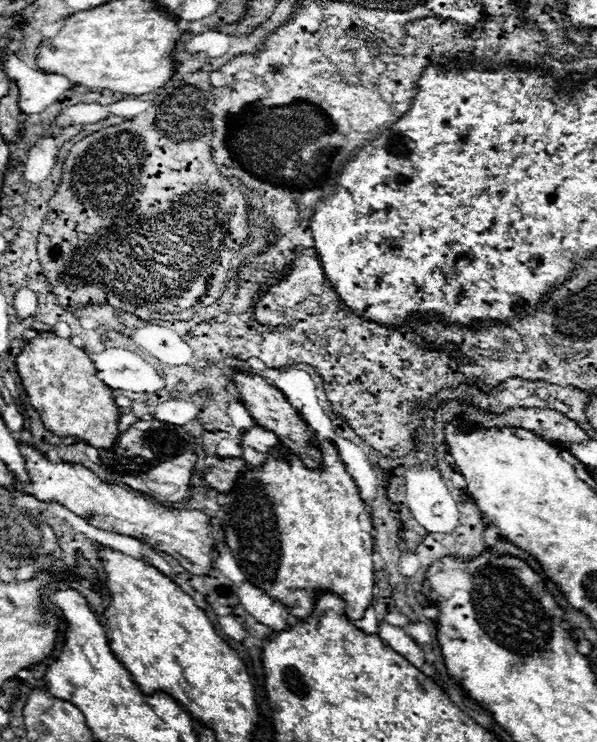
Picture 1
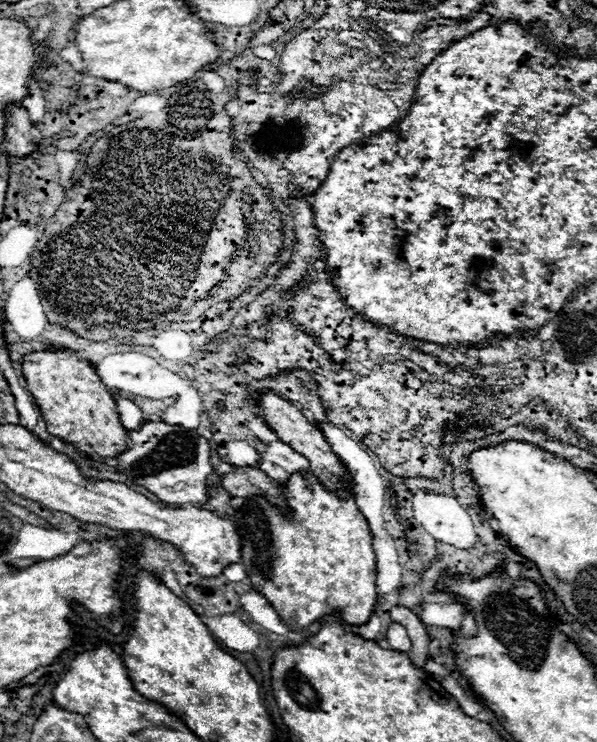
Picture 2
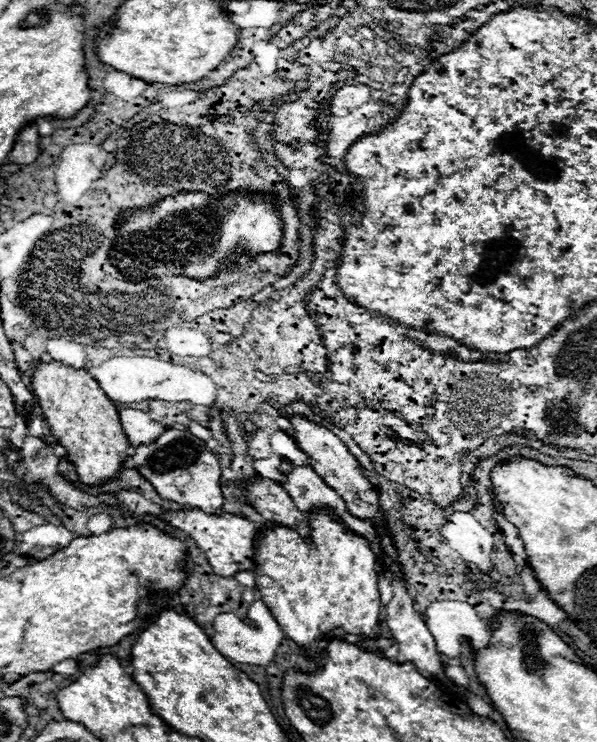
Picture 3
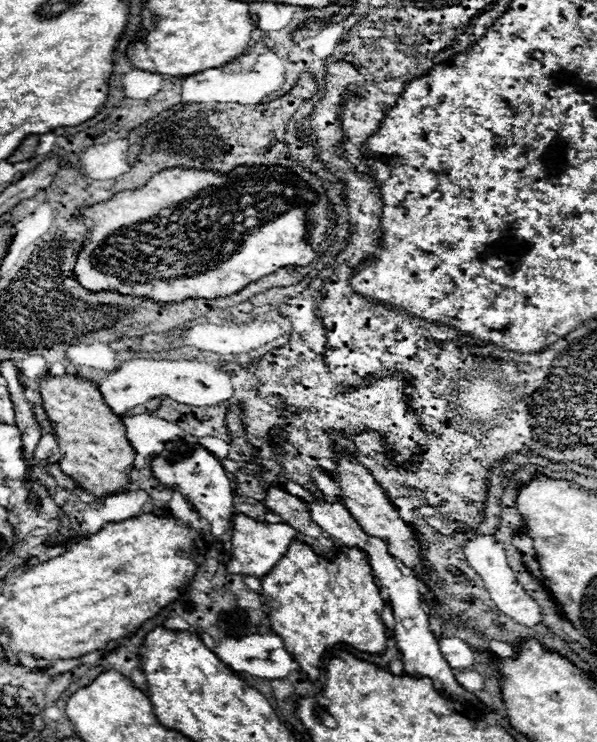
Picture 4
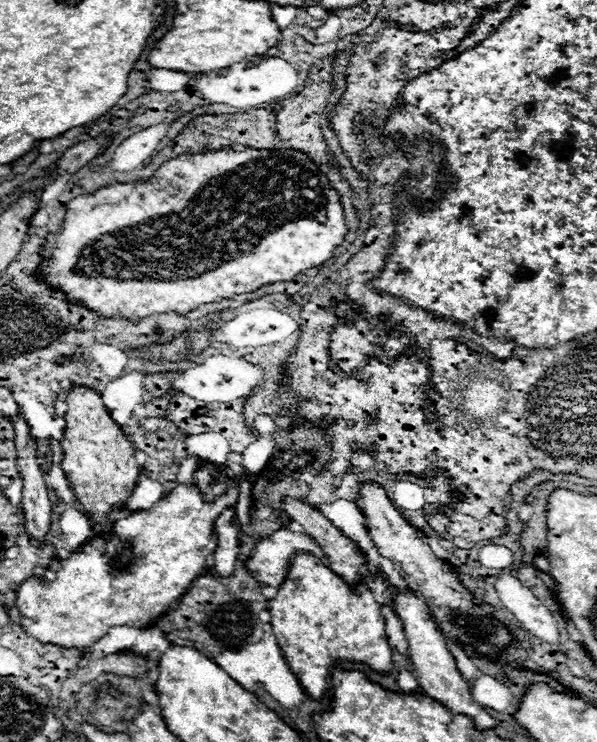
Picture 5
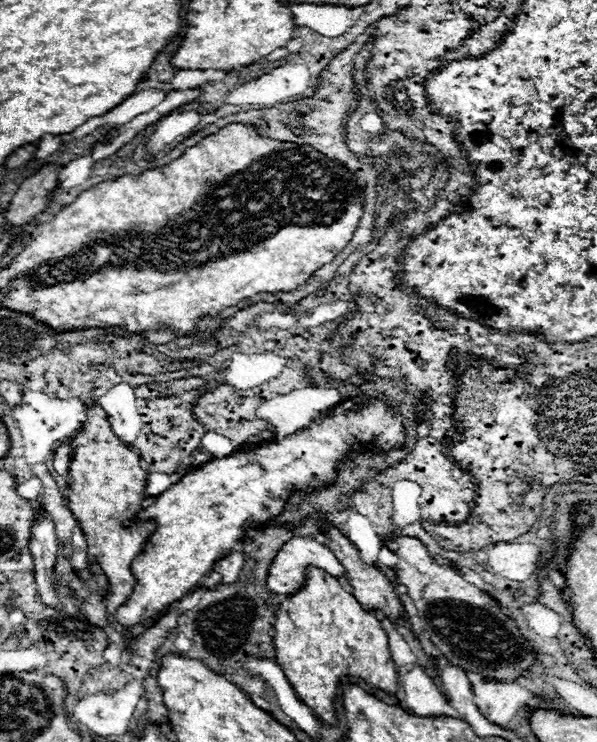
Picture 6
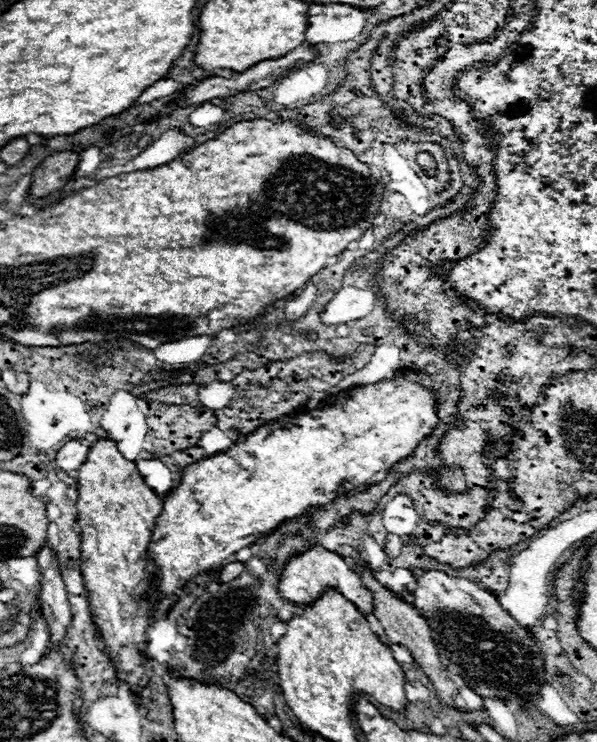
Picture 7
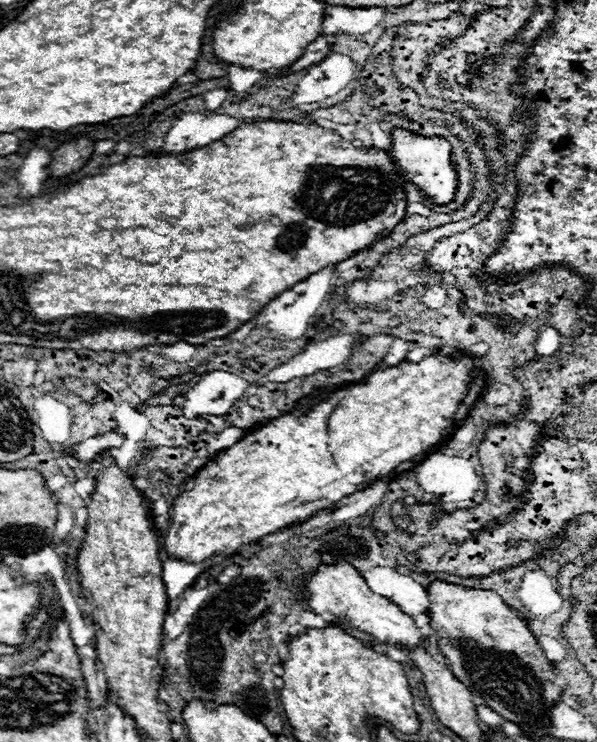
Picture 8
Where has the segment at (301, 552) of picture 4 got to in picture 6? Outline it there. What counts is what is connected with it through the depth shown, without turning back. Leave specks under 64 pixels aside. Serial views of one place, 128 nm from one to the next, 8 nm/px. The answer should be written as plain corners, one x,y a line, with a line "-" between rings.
308,566
304,586
296,594
286,596
278,608
280,612
274,622
276,660
298,698
308,704
318,718
330,724
336,722
334,698
342,676
360,676
370,686
390,694
396,692
398,672
376,612
364,610
334,576

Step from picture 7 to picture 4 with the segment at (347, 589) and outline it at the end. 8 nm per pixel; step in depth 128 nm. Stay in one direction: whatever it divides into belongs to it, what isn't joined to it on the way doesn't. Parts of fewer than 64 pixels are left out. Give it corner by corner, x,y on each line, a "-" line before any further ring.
244,514
232,516
232,548
228,552
226,560
226,572
230,574
248,574
262,578
274,568
274,564
284,556
288,544
298,538
294,528
288,528
288,524
268,524
268,522
256,522

